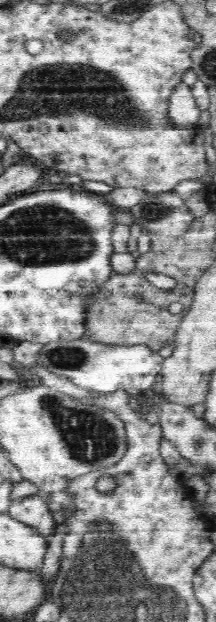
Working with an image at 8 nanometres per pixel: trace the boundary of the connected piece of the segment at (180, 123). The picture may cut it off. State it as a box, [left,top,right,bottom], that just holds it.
[168,82,200,128]

